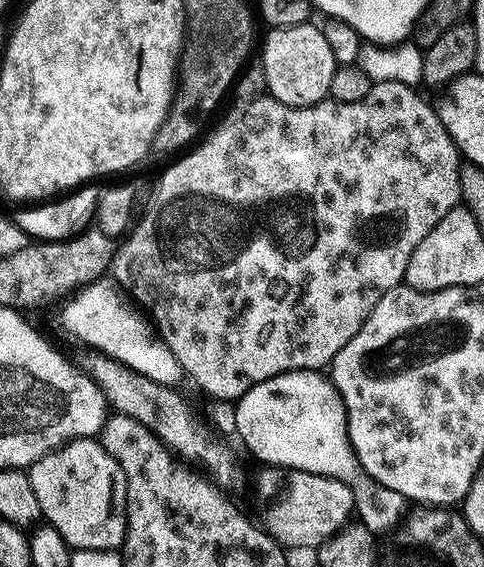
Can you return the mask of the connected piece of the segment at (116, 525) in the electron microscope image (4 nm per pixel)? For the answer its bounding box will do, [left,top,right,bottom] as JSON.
[27,439,125,551]

